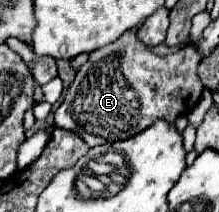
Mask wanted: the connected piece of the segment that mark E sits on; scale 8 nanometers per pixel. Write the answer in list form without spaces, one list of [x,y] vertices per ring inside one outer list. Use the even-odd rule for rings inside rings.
[[[127,31],[115,43],[89,53],[87,63],[81,65],[81,69],[75,75],[75,81],[71,83],[71,89],[67,89],[63,103],[55,111],[55,125],[77,133],[89,147],[95,147],[95,145],[133,137],[143,129],[151,127],[159,119],[165,119],[167,123],[175,123],[179,115],[187,115],[187,111],[195,107],[195,103],[203,93],[203,85],[197,77],[199,61],[201,55],[195,53],[191,45],[171,55],[155,55],[137,39],[135,31]]]

